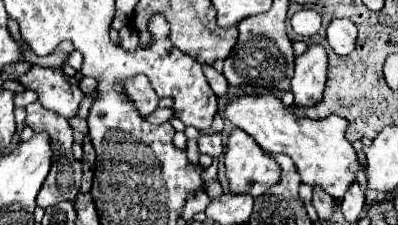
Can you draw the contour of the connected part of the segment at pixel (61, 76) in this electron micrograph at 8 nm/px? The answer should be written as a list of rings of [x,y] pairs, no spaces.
[[[34,65],[26,75],[18,77],[26,89],[38,93],[42,107],[58,113],[60,117],[78,115],[78,107],[84,99],[82,89],[78,87],[76,77],[68,77],[62,69],[48,69]]]

